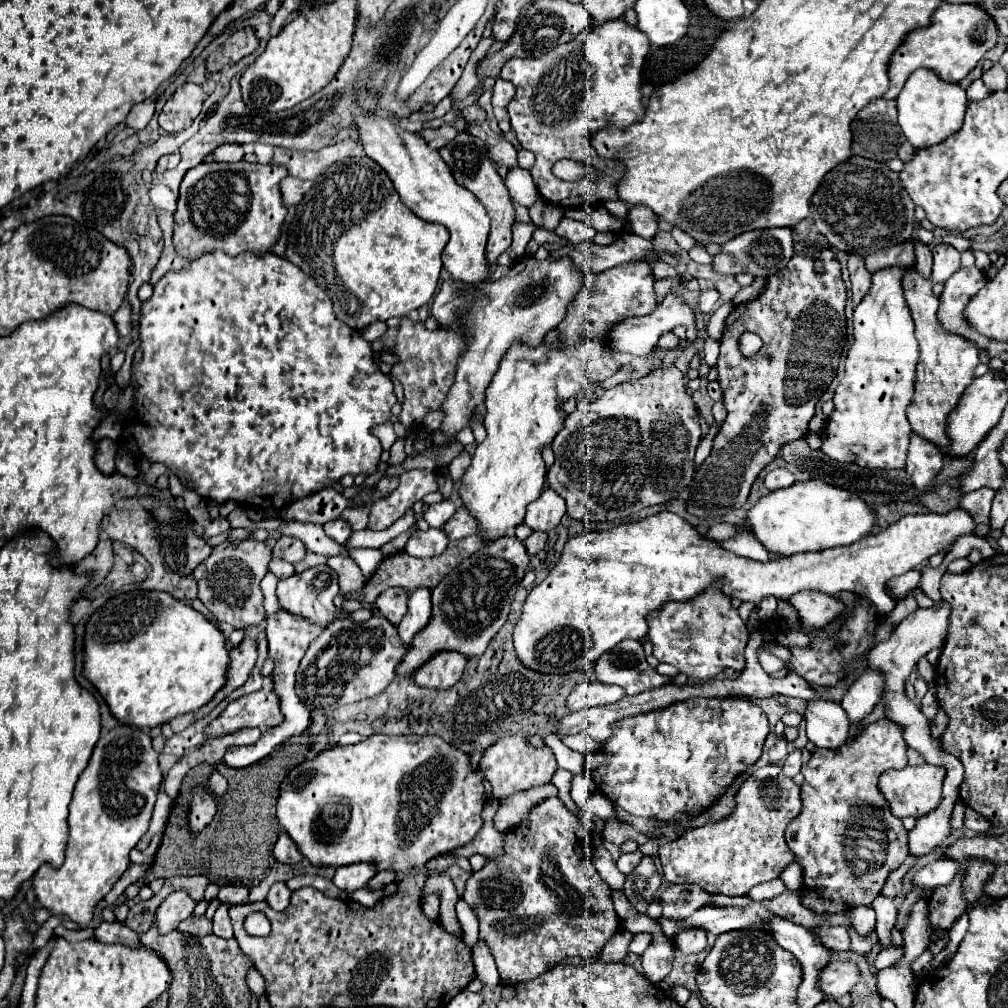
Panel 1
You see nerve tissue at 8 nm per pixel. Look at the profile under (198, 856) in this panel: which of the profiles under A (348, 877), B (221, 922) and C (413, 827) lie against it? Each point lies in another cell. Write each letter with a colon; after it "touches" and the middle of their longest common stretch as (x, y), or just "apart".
A: apart
B: apart
C: touches (279, 788)

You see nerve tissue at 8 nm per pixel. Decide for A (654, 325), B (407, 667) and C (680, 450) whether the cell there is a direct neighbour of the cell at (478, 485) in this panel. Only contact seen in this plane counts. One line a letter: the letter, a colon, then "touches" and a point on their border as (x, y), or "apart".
A: touches (622, 321)
B: touches (500, 537)
C: touches (558, 431)

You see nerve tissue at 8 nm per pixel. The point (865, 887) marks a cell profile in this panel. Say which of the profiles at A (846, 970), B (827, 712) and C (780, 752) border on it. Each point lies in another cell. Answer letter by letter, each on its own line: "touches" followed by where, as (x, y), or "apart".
A: apart
B: touches (832, 748)
C: apart

